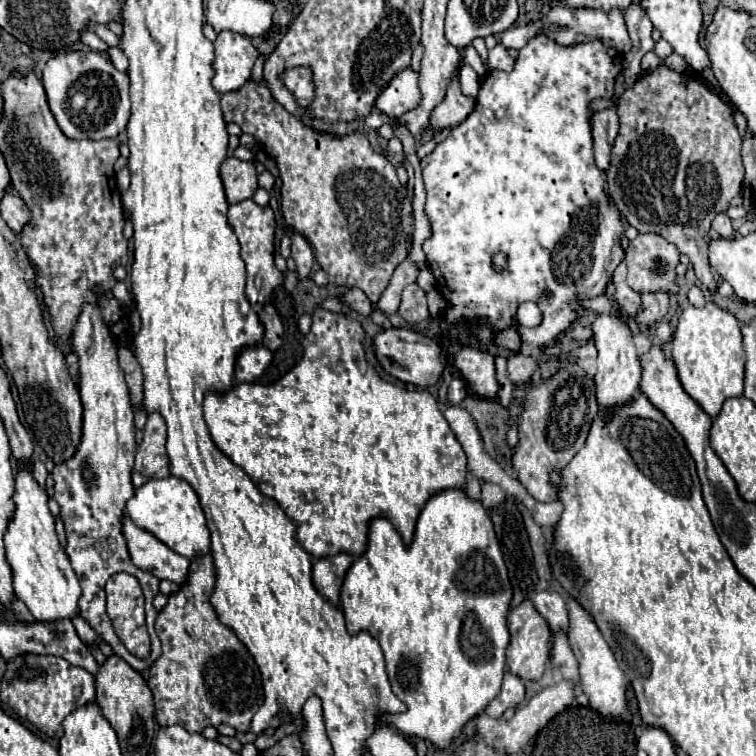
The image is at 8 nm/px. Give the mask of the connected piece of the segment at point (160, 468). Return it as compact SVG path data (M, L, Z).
M148 413L144 425L144 441L138 447L134 469L148 479L164 479L170 475L168 471L168 455L166 455L167 427L163 417L156 413Z

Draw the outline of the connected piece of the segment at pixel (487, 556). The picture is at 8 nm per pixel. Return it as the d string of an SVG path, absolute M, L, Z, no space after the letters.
M448 489L434 495L422 509L414 541L406 549L388 519L374 519L370 523L366 553L358 557L346 573L340 605L350 635L368 631L374 639L378 637L386 657L392 691L408 707L406 713L384 715L386 723L408 739L418 737L430 741L438 749L448 747L462 733L462 727L498 697L506 669L506 647L510 643L506 625L510 601L512 587L508 569L490 517L482 503L470 501L464 491Z

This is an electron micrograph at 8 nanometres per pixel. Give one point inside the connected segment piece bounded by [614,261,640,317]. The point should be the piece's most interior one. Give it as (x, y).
(629, 300)

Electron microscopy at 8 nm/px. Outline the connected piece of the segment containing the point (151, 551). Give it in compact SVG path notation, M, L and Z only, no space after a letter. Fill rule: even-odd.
M122 515L122 533L128 543L130 559L138 569L152 573L158 579L168 579L176 585L182 585L186 581L190 567L188 557L170 551L170 547L166 547L148 531L134 527L132 519L124 515Z

